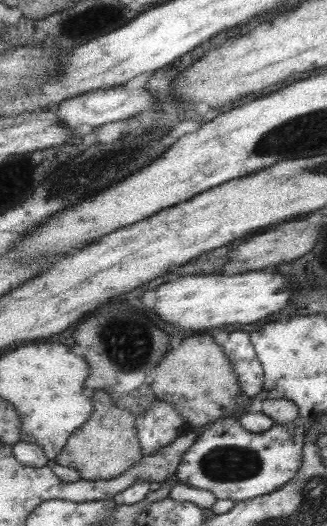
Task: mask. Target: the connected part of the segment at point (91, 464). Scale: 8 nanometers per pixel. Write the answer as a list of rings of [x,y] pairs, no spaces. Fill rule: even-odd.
[[[95,391],[93,403],[93,419],[89,419],[88,422],[80,427],[79,430],[74,431],[73,435],[68,438],[69,443],[65,443],[64,449],[56,455],[54,462],[62,465],[63,467],[70,467],[79,472],[80,478],[87,481],[97,480],[110,480],[120,476],[125,470],[128,470],[132,465],[135,465],[142,458],[142,447],[138,440],[138,431],[136,430],[135,417],[126,410],[115,409],[109,405],[109,395],[101,391]]]

